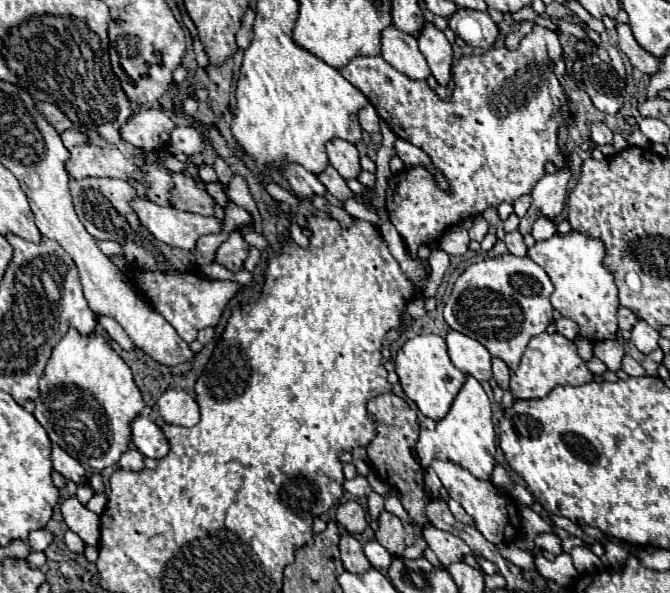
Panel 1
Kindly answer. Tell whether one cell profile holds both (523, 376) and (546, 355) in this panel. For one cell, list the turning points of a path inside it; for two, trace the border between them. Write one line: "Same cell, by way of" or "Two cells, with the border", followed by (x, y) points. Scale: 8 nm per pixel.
Same cell, by way of (530, 384), (540, 364), (547, 357)

